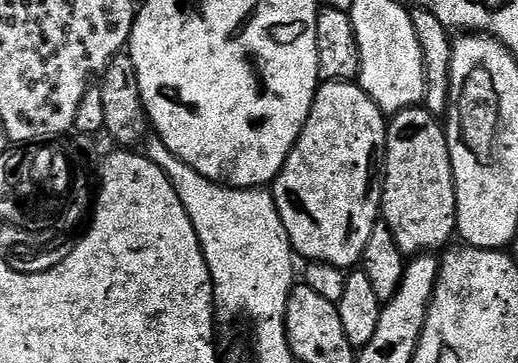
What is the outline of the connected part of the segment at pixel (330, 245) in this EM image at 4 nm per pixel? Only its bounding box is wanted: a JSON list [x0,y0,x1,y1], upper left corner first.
[270,83,387,270]

